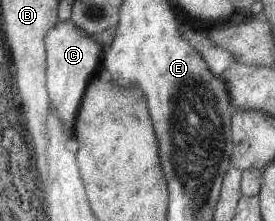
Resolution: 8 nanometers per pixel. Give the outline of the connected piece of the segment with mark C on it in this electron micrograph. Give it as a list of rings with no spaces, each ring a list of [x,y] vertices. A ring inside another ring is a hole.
[[[73,20],[55,24],[47,34],[48,96],[57,118],[63,122],[65,132],[74,132],[74,124],[79,112],[86,86],[101,68],[104,49]]]

